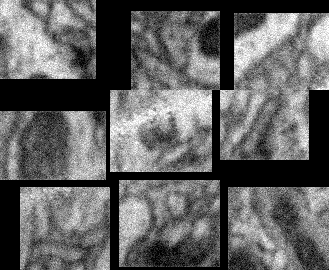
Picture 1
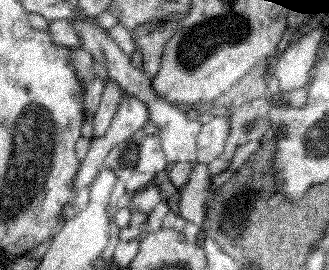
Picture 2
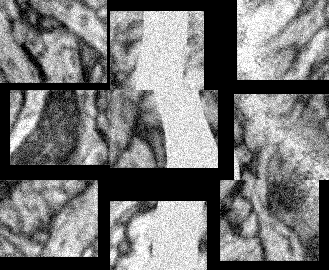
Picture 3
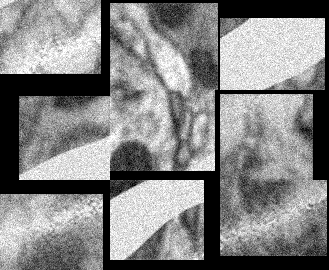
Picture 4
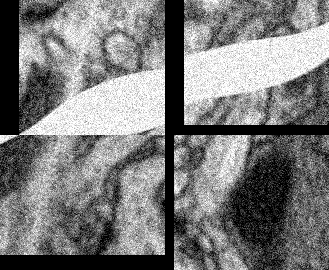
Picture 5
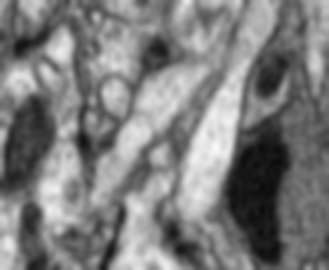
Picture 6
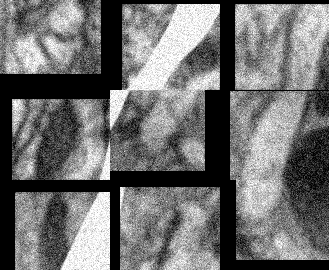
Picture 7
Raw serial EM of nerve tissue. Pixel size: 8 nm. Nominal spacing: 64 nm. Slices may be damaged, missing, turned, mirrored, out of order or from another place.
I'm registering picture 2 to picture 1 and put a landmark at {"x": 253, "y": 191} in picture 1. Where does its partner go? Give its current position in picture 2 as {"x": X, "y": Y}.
{"x": 202, "y": 204}

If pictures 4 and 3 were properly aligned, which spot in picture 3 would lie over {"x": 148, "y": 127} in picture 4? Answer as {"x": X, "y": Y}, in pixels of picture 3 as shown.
{"x": 62, "y": 75}

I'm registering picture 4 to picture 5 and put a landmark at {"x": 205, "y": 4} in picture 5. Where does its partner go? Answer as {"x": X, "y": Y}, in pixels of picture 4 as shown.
{"x": 99, "y": 113}

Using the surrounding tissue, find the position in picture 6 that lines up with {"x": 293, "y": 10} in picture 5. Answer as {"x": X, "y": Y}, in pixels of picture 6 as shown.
{"x": 276, "y": 37}

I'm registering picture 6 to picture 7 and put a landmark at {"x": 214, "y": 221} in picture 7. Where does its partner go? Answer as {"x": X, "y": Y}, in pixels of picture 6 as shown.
{"x": 157, "y": 214}

